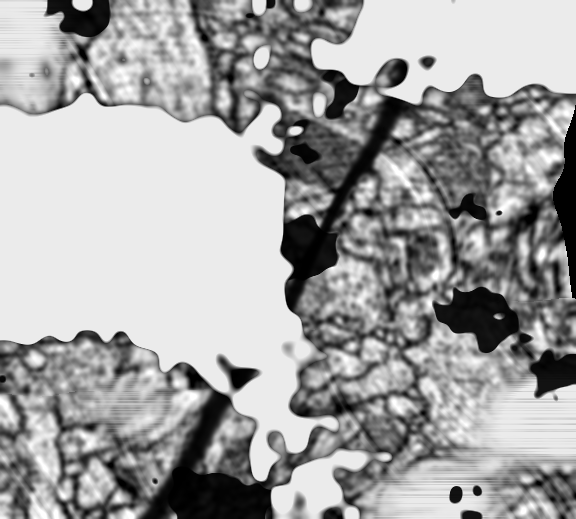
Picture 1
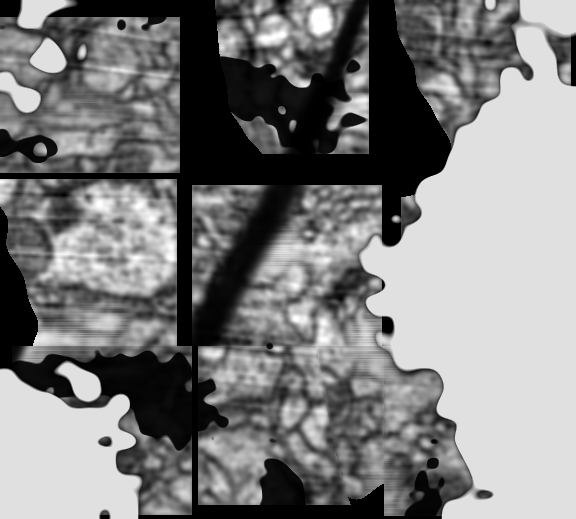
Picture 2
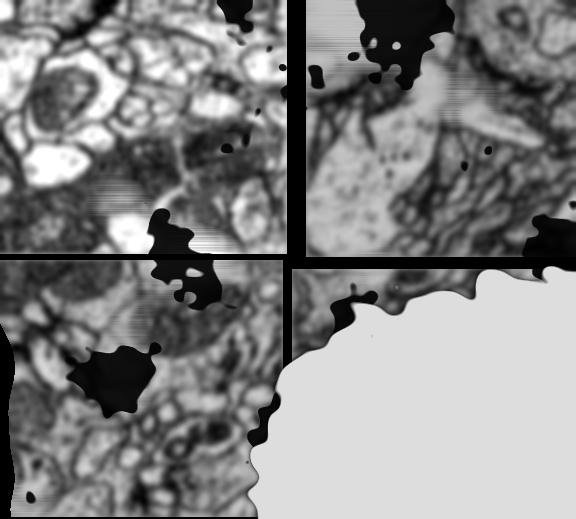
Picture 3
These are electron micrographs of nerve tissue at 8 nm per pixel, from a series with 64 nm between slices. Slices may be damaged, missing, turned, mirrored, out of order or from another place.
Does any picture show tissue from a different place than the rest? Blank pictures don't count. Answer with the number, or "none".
3

